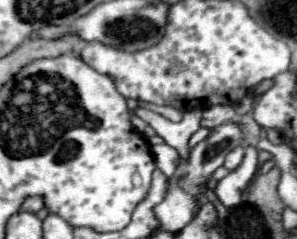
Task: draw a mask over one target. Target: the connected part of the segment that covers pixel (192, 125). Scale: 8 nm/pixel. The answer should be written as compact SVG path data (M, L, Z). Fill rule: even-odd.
M137 109L137 115L143 121L147 121L157 131L157 135L161 135L165 139L167 145L177 149L180 157L187 158L189 156L189 139L201 127L201 111L199 109L187 111L183 115L183 119L177 123L173 123L173 121L161 117L159 113L149 111L149 109Z

